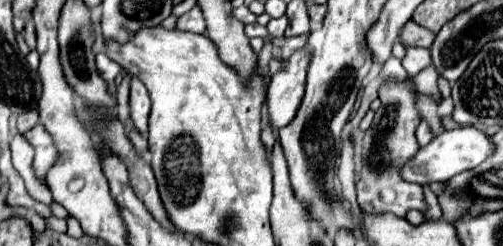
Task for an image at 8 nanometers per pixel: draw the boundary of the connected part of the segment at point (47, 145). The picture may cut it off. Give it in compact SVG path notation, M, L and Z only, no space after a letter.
M39 125L39 163L33 163L35 173L39 179L45 179L45 173L49 171L49 167L55 163L57 159L57 149L53 145L53 139L49 137L49 133Z

